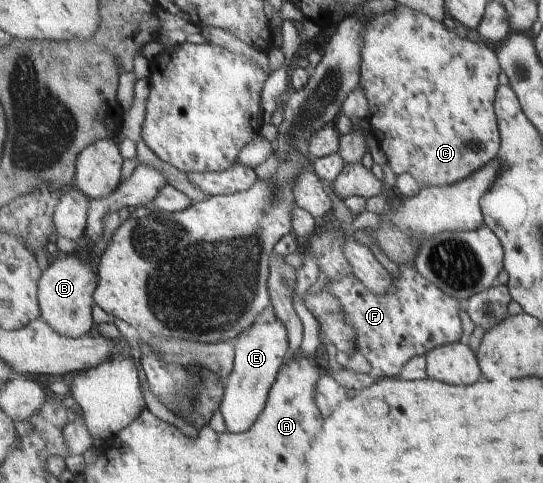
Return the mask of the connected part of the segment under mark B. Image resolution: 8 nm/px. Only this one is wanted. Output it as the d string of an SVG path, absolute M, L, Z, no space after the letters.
M59 254L55 258L50 258L48 267L43 270L38 293L38 303L42 311L41 320L52 325L62 335L78 338L90 333L94 327L92 307L99 276L92 266L90 262L76 255Z

